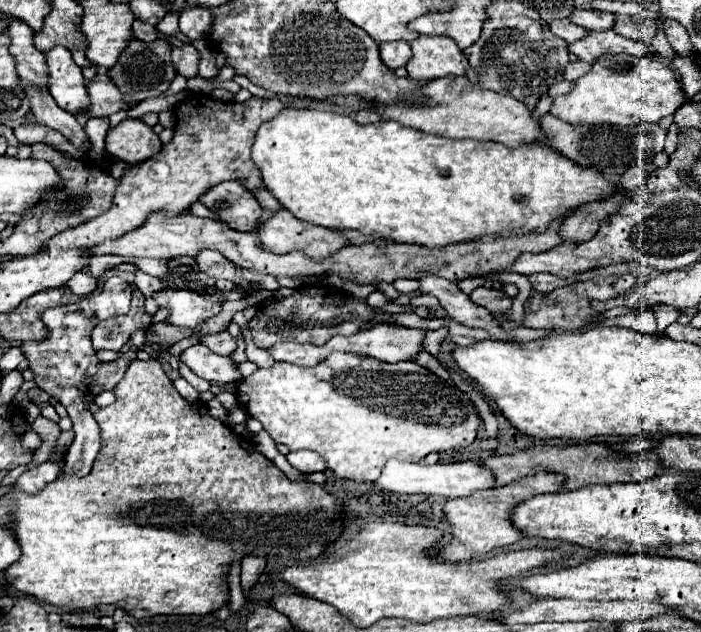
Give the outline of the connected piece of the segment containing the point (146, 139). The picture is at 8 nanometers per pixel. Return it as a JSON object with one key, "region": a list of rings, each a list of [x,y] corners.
{"region":[[[124,119],[118,127],[110,129],[106,137],[106,151],[128,165],[138,165],[154,157],[160,149],[160,137],[140,119]]]}

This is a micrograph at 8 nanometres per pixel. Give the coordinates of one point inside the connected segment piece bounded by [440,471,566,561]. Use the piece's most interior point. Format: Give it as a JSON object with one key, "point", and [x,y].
{"point":[481,522]}

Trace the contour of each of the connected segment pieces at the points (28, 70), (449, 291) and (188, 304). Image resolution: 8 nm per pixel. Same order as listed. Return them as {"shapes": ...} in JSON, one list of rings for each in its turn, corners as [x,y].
{"shapes":[[[[12,17],[6,33],[12,39],[10,53],[16,59],[20,79],[38,85],[38,89],[46,89],[46,57],[34,49],[34,31],[24,21]]],[[[422,275],[420,293],[434,295],[440,301],[440,305],[446,309],[452,321],[474,329],[484,329],[492,335],[492,339],[498,339],[498,341],[514,341],[500,327],[500,323],[484,307],[478,307],[476,303],[472,303],[472,299],[464,295],[456,283],[434,275]]],[[[166,289],[154,293],[156,303],[162,307],[170,307],[172,315],[168,315],[166,323],[180,325],[180,327],[196,327],[200,321],[206,321],[212,315],[220,313],[220,305],[208,301],[198,291],[186,289]]]]}

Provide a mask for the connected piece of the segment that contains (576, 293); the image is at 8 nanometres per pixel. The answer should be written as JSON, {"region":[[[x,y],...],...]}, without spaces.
{"region":[[[634,273],[622,275],[622,277],[598,277],[594,281],[582,281],[582,283],[574,283],[562,289],[554,289],[548,295],[542,295],[538,291],[532,291],[528,303],[530,307],[526,309],[526,317],[524,317],[524,327],[534,327],[534,329],[580,329],[584,325],[590,325],[602,317],[596,317],[590,301],[598,299],[598,301],[606,301],[610,297],[616,297],[624,291],[628,291],[634,285],[636,277]]]}

